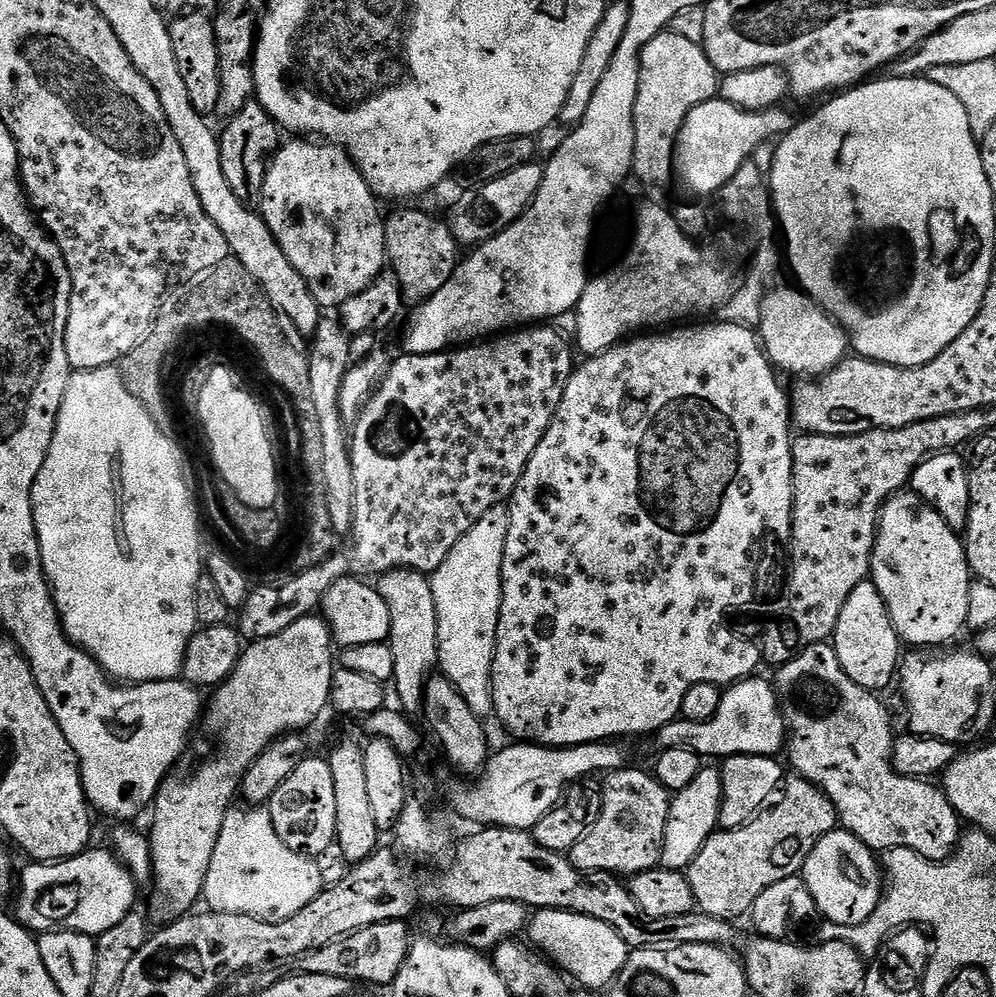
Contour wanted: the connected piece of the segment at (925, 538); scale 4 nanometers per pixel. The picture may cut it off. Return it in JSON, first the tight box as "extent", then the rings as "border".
{"extent":[870,490,974,648],"border":[[[911,490],[897,492],[880,509],[870,579],[878,586],[878,594],[882,594],[886,602],[894,630],[905,645],[917,644],[920,648],[932,648],[935,644],[948,646],[960,631],[965,631],[966,605],[970,603],[970,586],[974,577],[968,567],[963,539],[953,528],[946,526],[938,510],[934,510]]]}

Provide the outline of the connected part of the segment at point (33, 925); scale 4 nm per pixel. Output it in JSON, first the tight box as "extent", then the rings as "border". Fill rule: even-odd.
{"extent":[14,847,137,936],"border":[[[89,847],[68,860],[28,862],[18,872],[14,915],[33,934],[49,930],[81,932],[84,936],[106,934],[137,907],[137,881],[107,847]]]}

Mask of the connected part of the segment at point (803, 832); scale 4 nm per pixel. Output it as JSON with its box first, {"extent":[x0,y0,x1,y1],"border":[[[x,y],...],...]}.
{"extent":[686,775,837,922],"border":[[[789,775],[775,803],[765,806],[750,823],[743,824],[741,828],[713,832],[711,838],[702,846],[698,858],[694,858],[694,862],[686,869],[688,881],[694,890],[697,909],[707,916],[729,922],[736,922],[739,916],[747,917],[754,906],[754,898],[758,898],[758,894],[762,894],[766,886],[774,886],[774,882],[782,882],[782,878],[797,875],[803,869],[810,850],[814,850],[822,837],[837,831],[837,828],[836,811],[828,795],[806,778]]]}

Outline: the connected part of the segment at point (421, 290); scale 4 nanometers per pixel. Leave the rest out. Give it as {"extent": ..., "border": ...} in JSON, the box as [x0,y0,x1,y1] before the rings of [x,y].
{"extent":[384,208,458,302],"border":[[[404,208],[390,215],[384,222],[384,250],[391,271],[404,290],[405,301],[423,302],[431,298],[451,278],[458,263],[458,245],[452,229],[443,219],[419,212],[416,208]]]}

